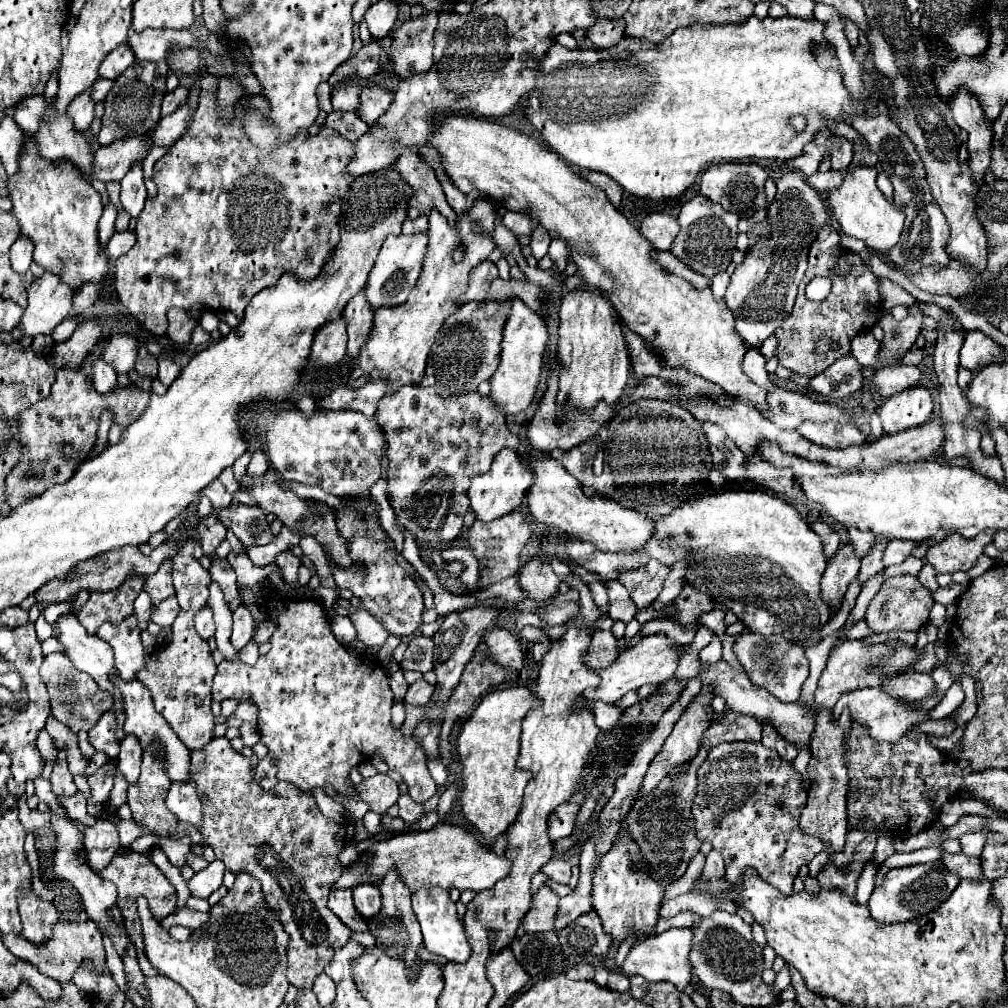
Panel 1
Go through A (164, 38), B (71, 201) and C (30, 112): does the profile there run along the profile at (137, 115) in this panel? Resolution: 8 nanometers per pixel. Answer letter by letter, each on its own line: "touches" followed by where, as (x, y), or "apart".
A: touches (151, 61)
B: apart
C: apart

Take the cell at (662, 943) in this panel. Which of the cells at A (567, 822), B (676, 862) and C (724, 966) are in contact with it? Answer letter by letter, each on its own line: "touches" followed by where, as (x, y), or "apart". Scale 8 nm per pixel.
A: apart
B: apart
C: touches (690, 950)

